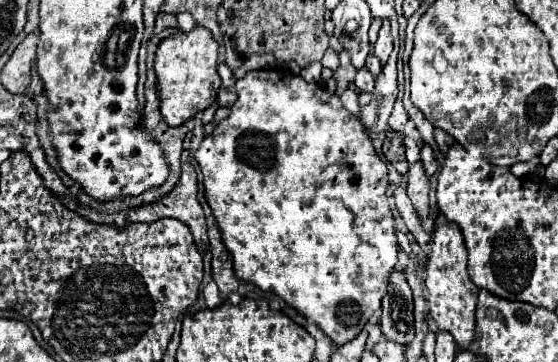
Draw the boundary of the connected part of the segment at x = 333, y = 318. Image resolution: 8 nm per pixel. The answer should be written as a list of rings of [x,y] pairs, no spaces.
[[[261,68],[261,70],[251,70],[243,78],[239,78],[235,90],[237,90],[237,102],[231,106],[231,114],[225,120],[221,120],[211,134],[203,138],[201,146],[193,154],[203,172],[207,204],[217,220],[223,244],[233,258],[233,272],[237,274],[237,278],[241,278],[241,282],[249,282],[265,292],[281,296],[291,308],[299,310],[301,314],[305,314],[305,318],[313,320],[337,346],[351,342],[363,330],[373,312],[381,308],[381,300],[389,286],[389,274],[397,266],[399,244],[397,244],[395,220],[389,208],[389,198],[385,196],[385,190],[389,186],[387,166],[377,156],[361,122],[341,106],[335,94],[327,92],[321,84],[305,82],[301,76],[295,76],[285,68]]]

